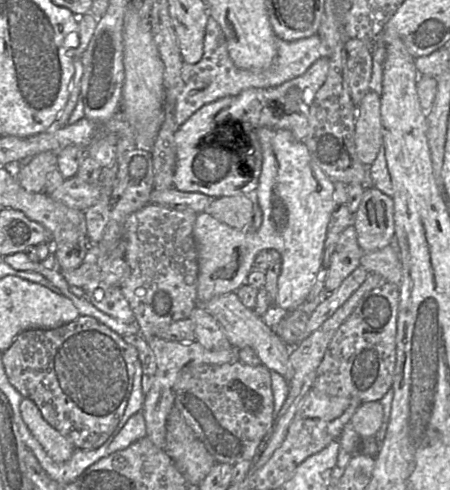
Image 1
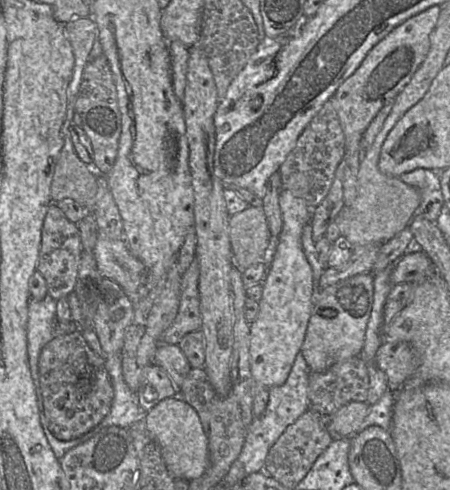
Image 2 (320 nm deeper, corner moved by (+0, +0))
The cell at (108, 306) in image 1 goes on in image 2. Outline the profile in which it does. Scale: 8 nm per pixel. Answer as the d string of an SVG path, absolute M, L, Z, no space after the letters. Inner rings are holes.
M160 343L154 363L168 374L178 390L192 368L179 346L174 344Z

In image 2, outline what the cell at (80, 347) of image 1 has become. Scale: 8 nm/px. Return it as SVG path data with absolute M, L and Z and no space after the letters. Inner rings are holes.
M80 328L54 337L41 350L38 359L43 408L50 432L59 440L75 439L97 426L110 411L114 390L105 368L105 356L96 354L86 342Z

